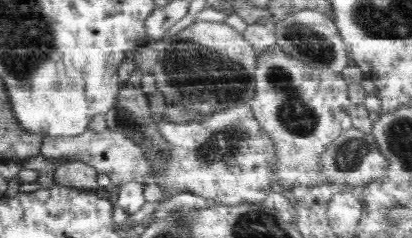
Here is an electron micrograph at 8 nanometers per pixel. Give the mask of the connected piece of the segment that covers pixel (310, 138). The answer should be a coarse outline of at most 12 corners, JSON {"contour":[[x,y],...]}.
{"contour":[[257,54],[250,102],[277,184],[333,184],[320,154],[352,128],[348,84]]}

